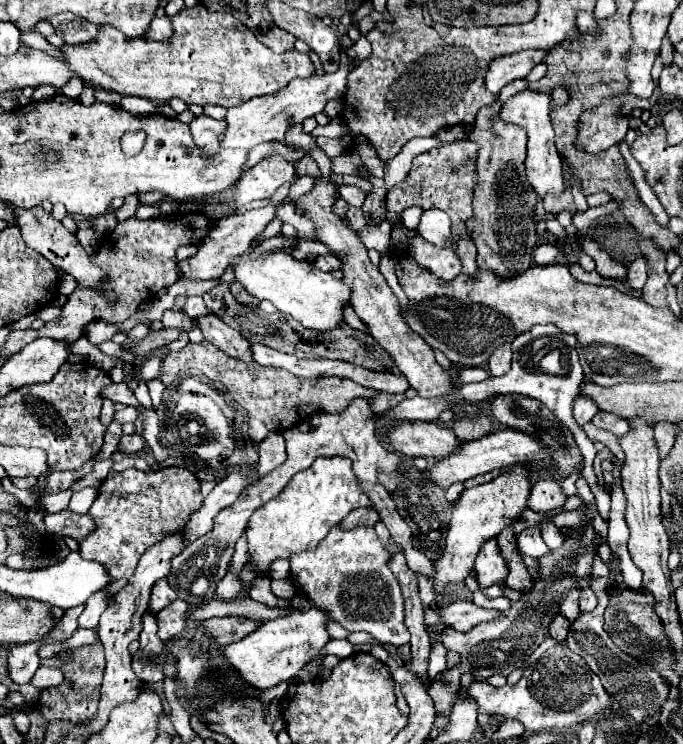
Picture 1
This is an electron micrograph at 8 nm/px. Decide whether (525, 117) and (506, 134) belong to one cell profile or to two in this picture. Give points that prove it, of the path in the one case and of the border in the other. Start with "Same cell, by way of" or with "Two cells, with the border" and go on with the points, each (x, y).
Two cells, with the border (501, 106), (501, 111), (499, 112), (500, 121), (508, 125), (517, 125), (527, 133), (527, 157), (524, 165), (525, 176), (530, 184)

